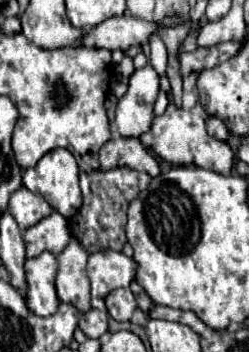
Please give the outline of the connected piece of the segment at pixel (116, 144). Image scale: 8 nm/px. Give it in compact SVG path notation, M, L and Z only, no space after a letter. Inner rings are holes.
M135 137L109 139L99 151L99 161L101 161L101 169L103 171L107 171L111 167L129 165L131 169L145 171L151 177L157 177L161 173L157 159L151 157L147 153L147 149Z

